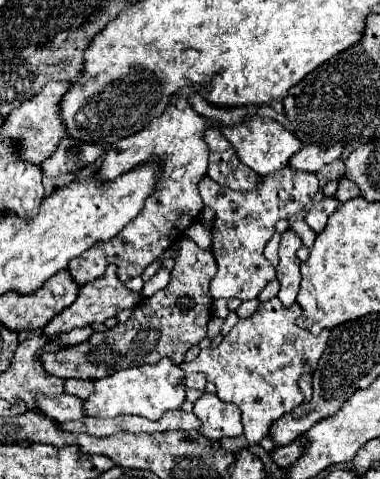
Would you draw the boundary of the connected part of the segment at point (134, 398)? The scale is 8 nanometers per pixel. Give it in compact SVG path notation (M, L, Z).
M163 357L155 365L141 365L123 369L119 373L113 373L111 377L93 381L93 395L85 399L83 409L87 417L119 417L119 415L139 415L147 417L151 421L157 421L165 411L179 409L185 401L185 385L183 385L185 373L179 365L171 363L167 357Z

